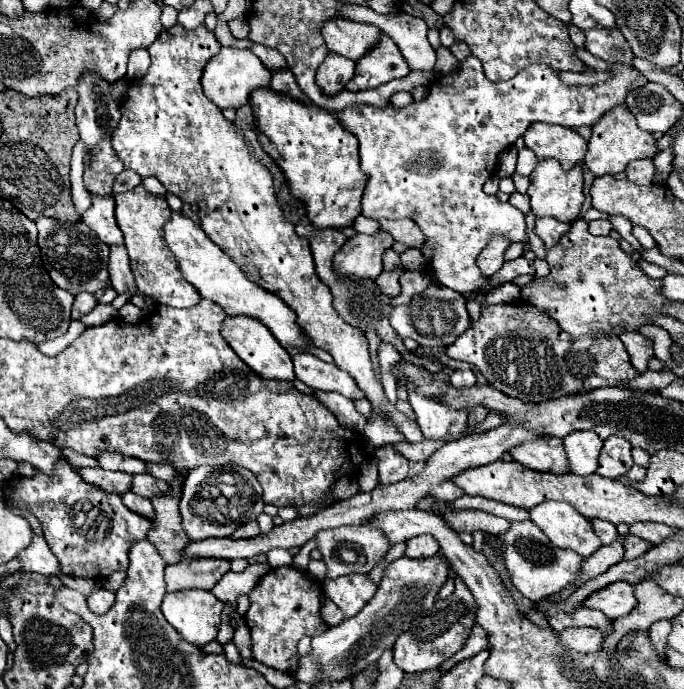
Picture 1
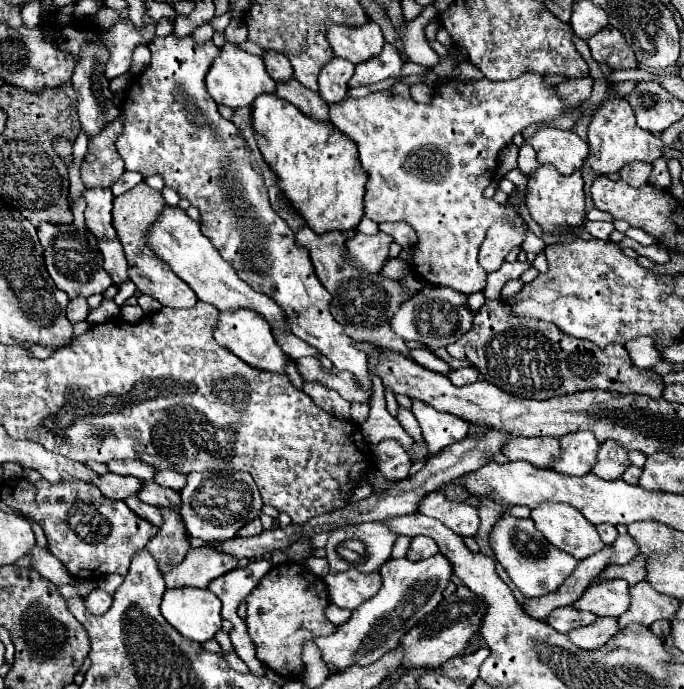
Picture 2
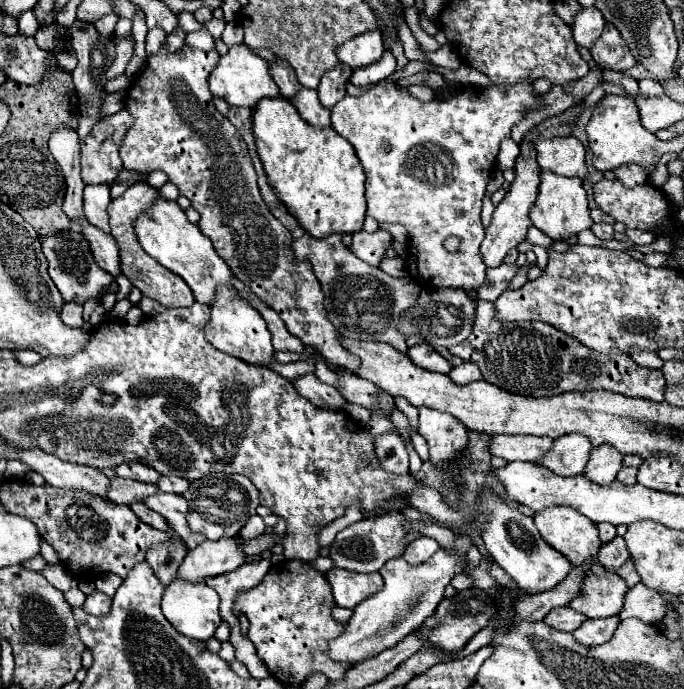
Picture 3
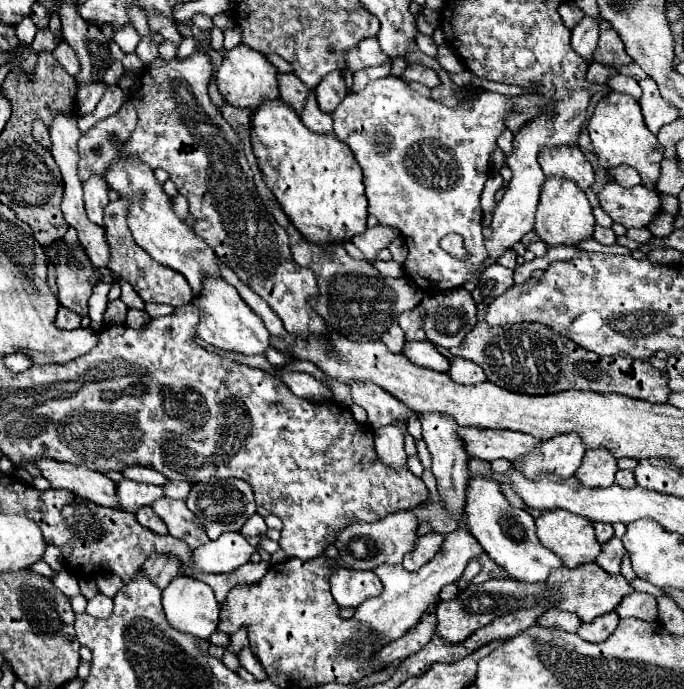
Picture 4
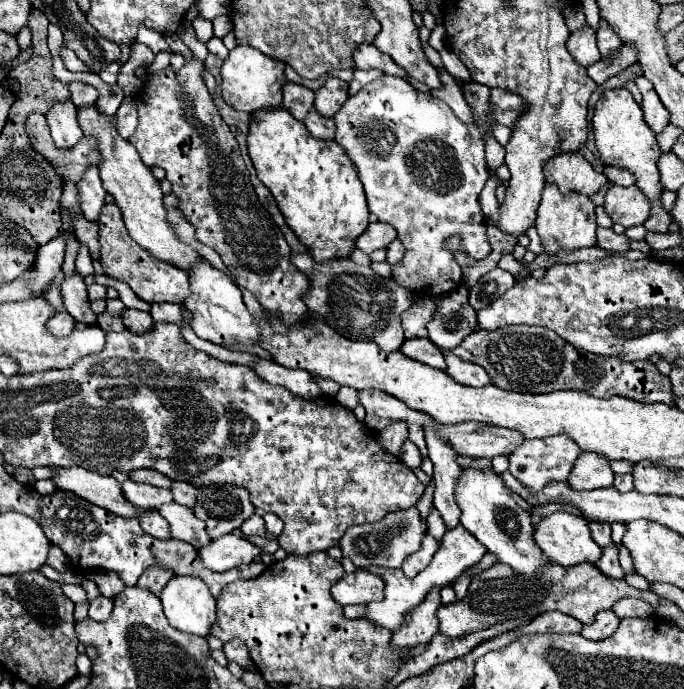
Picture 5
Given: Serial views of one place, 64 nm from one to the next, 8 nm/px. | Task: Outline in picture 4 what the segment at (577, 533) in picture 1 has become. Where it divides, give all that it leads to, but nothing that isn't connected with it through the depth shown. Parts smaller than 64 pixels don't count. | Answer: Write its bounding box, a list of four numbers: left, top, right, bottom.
[536,508,600,568]

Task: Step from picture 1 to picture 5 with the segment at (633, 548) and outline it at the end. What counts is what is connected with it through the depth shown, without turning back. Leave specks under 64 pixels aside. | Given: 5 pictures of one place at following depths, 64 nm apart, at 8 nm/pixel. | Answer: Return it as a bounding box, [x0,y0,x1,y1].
[596,544,624,578]

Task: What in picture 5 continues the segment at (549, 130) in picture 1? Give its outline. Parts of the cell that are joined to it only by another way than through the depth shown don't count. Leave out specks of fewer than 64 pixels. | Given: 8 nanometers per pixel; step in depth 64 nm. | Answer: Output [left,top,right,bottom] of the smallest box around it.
[544,152,608,194]

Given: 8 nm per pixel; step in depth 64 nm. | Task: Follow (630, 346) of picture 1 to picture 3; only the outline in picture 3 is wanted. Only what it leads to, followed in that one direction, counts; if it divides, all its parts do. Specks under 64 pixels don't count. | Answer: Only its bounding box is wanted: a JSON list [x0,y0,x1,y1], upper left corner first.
[630,352,664,368]

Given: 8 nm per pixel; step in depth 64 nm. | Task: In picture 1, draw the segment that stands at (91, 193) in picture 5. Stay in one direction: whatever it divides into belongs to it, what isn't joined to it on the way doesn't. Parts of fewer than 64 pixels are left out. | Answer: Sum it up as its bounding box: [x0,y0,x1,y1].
[82,196,124,246]

